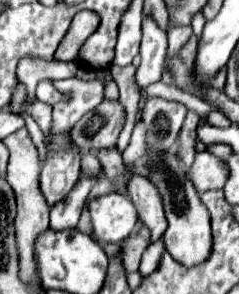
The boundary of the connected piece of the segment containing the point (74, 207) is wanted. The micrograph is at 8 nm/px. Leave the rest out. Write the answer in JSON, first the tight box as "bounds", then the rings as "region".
{"bounds":[50,176,94,232],"region":[[[82,176],[78,180],[78,184],[74,186],[74,190],[66,196],[66,200],[62,200],[60,204],[56,204],[50,210],[50,228],[52,230],[58,232],[58,230],[76,228],[80,212],[82,212],[82,206],[84,206],[84,200],[86,200],[92,186],[94,186],[94,180]]]}

